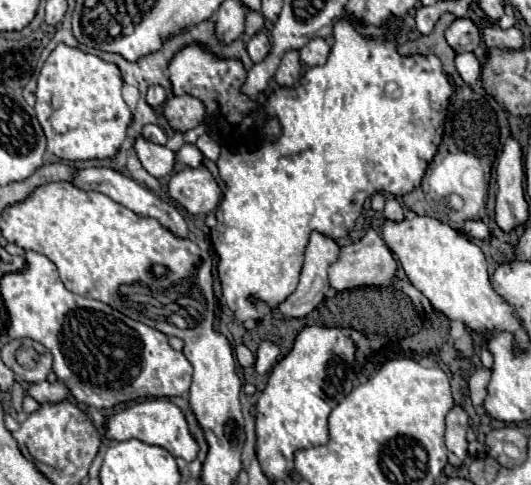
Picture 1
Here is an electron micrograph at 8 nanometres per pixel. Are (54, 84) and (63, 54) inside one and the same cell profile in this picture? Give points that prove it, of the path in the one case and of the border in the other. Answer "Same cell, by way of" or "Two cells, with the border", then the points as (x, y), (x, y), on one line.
Same cell, by way of (61, 71)

